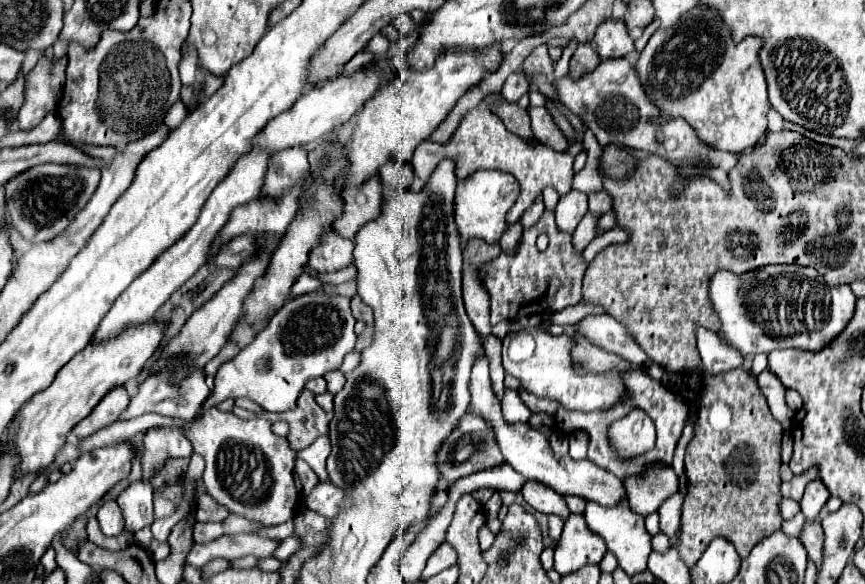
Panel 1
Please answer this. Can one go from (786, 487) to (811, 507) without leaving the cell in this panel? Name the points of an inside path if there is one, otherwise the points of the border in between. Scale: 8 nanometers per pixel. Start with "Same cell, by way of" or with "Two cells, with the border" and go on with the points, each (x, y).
Two cells, with the border (800, 503), (806, 485), (809, 482), (812, 482), (814, 479), (818, 478)

